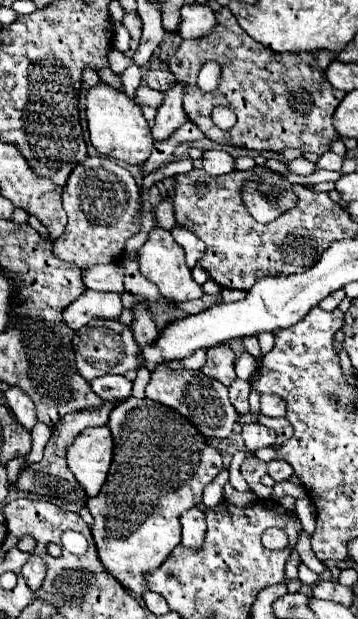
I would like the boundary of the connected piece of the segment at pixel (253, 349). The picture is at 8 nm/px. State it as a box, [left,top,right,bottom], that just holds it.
[243,336,263,384]

